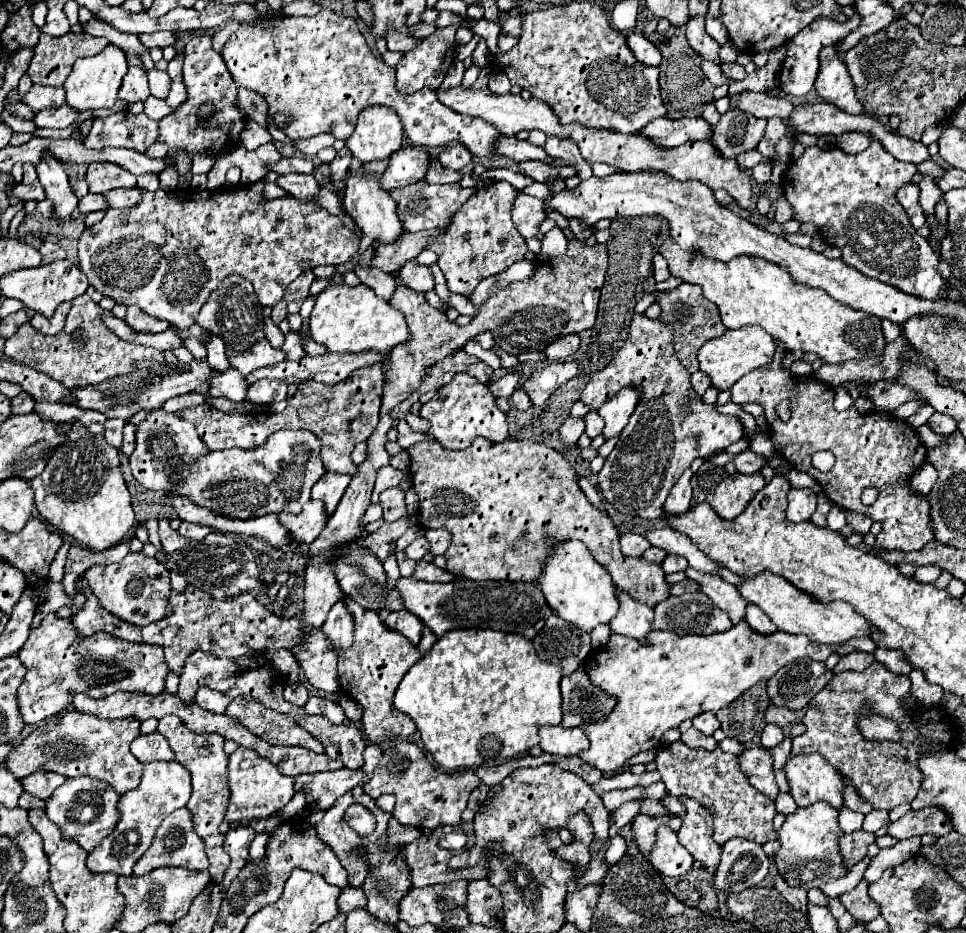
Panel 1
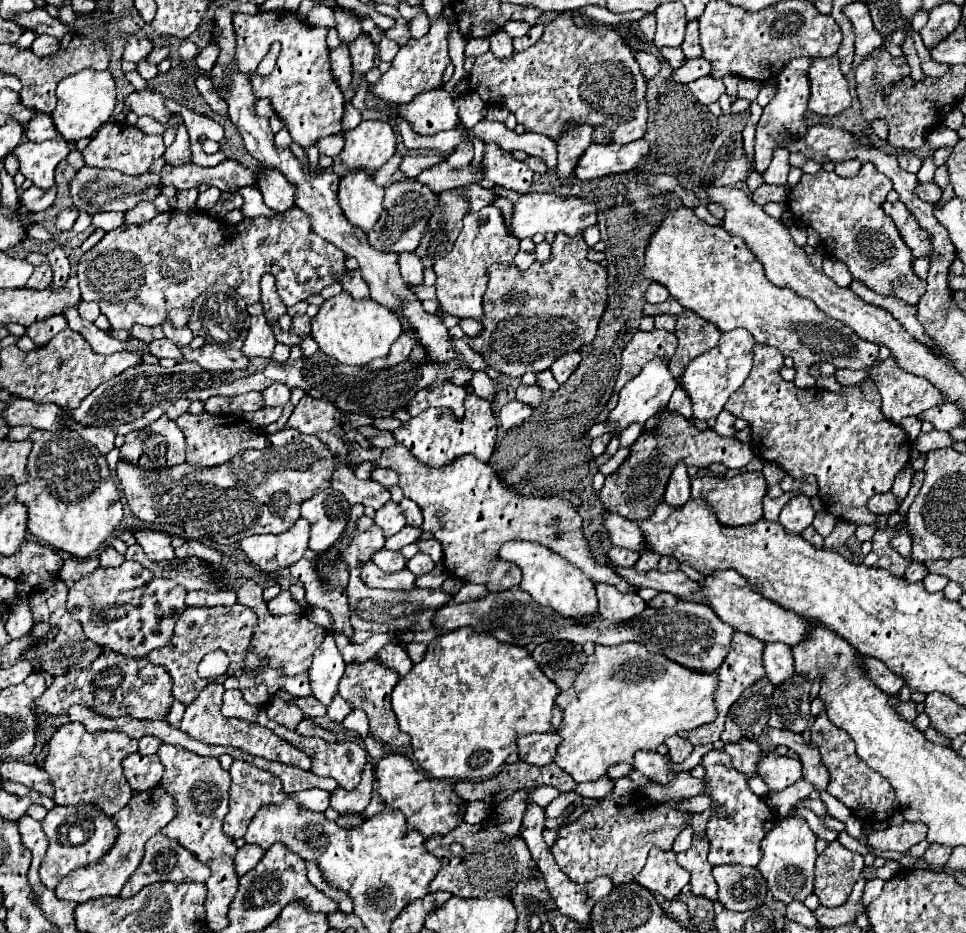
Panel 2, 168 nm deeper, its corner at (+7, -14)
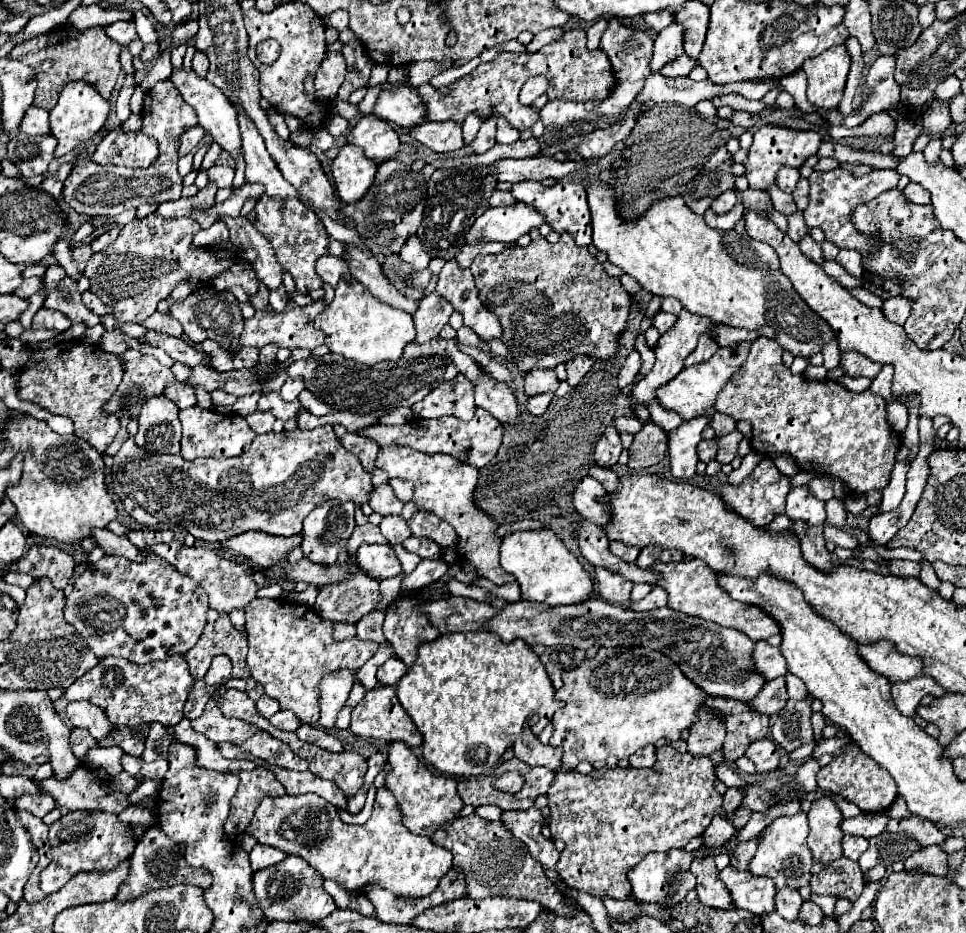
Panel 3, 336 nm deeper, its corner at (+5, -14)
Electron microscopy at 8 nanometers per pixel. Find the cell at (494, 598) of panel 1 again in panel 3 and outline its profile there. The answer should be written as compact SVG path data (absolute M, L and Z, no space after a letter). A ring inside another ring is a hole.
M592 597L586 603L566 607L564 605L550 607L546 603L536 601L518 601L506 605L490 623L486 623L486 629L498 633L504 641L522 639L528 647L568 645L574 649L588 649L592 645L630 647L644 643L670 657L684 671L684 675L690 677L692 683L696 683L708 695L732 697L740 701L752 701L768 681L762 673L754 671L752 639L734 629L686 617L678 611L672 611L670 607L636 613L622 605L606 603L600 597Z

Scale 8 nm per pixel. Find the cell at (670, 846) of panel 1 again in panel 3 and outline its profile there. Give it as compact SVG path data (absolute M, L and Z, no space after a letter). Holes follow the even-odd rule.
M672 849L668 853L648 853L634 869L628 871L628 881L632 885L632 897L638 903L656 903L660 907L672 907L696 887L696 877L690 873L690 863L694 855L684 849Z

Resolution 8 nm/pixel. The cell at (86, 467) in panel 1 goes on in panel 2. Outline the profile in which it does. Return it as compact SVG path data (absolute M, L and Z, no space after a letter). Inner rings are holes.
M36 429L28 439L32 441L32 453L28 457L30 479L24 485L20 485L16 493L16 499L28 507L28 531L42 543L48 543L54 549L66 551L78 559L92 557L98 551L98 547L114 535L122 521L120 493L110 477L106 457L100 455L100 451L92 447L92 443L84 441L74 429L62 431Z

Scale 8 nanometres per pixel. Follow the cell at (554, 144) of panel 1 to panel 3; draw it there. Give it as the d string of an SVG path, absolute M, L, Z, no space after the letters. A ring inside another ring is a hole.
M426 121L414 129L406 129L406 133L436 153L452 153L464 145L462 127L454 121L444 123Z

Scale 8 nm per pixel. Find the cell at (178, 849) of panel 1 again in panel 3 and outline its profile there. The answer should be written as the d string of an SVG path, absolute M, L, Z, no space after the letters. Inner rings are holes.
M150 827L142 835L142 839L136 845L134 855L130 857L130 873L128 873L126 881L122 883L116 899L126 903L130 899L136 899L136 897L148 893L148 891L162 889L162 887L172 887L172 885L180 885L180 883L190 883L190 885L196 885L200 889L208 889L210 883L212 883L212 877L204 869L190 867L184 861L184 855L180 853L178 845L174 845L172 839L160 827Z

